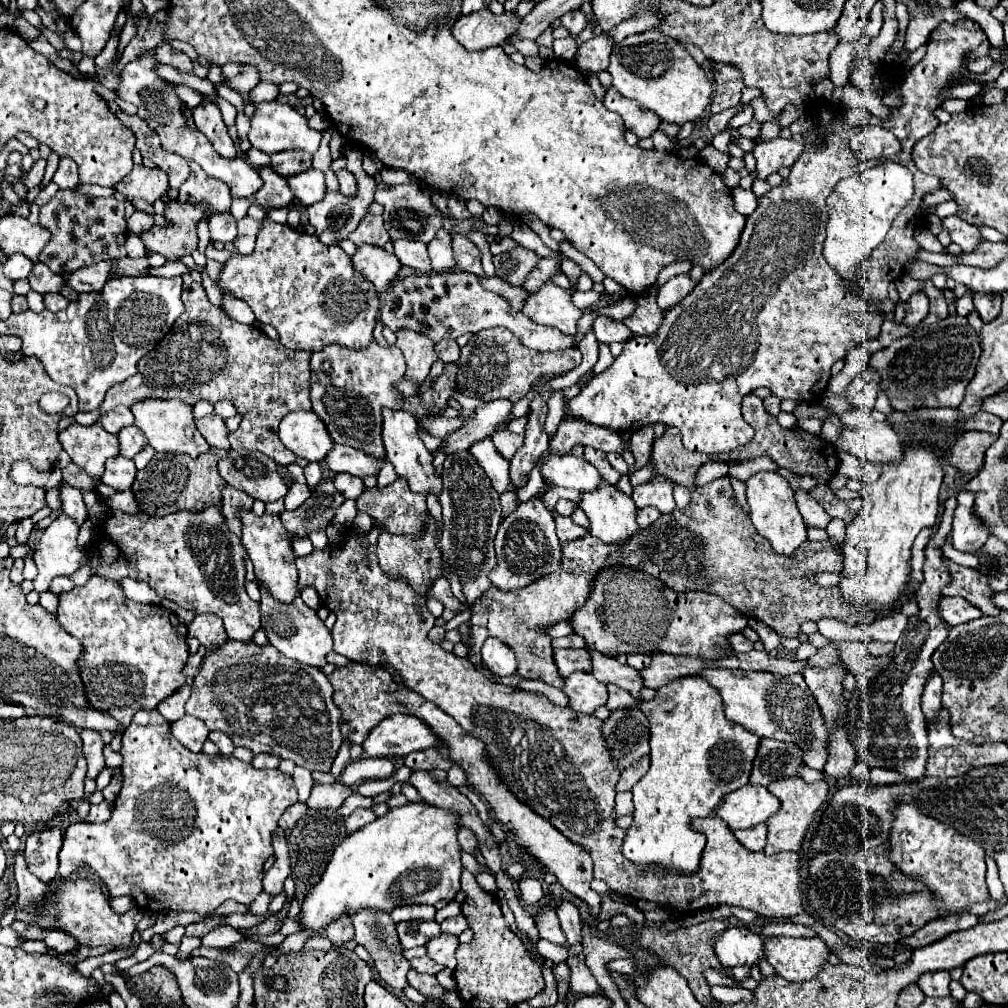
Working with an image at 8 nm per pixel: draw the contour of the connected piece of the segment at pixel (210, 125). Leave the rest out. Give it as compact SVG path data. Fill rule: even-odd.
M209 100L201 102L197 108L193 108L193 122L211 140L213 148L221 156L231 158L231 160L237 156L237 148L227 134L227 126L223 124L223 118L221 118L217 104L213 104Z

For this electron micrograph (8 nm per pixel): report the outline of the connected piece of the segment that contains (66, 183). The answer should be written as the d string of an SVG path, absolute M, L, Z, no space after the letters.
M61 158L59 162L59 170L53 176L53 182L63 190L63 188L71 188L75 190L79 186L79 170L77 164L69 158Z

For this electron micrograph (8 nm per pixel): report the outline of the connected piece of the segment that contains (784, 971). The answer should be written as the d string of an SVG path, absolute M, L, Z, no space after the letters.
M771 936L763 942L763 948L767 962L775 968L775 972L791 982L805 982L815 978L829 956L829 948L819 936Z

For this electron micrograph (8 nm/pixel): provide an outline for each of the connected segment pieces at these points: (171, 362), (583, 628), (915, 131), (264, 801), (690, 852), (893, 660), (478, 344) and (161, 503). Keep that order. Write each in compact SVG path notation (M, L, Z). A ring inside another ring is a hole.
M183 276L181 298L185 304L185 312L177 318L159 346L139 360L139 372L107 392L105 402L101 404L101 412L105 414L119 404L131 406L133 402L141 402L143 398L181 398L191 406L199 400L229 400L241 416L239 430L229 434L231 448L259 450L283 466L295 462L297 456L281 444L277 426L287 412L311 410L311 354L281 346L279 338L271 340L257 326L229 320L219 306L213 306L207 300L203 286L191 276ZM205 330L213 332L207 336L209 342L201 344Z
M609 566L597 572L589 600L571 614L569 622L573 632L577 632L589 648L605 656L665 652L721 658L723 652L731 652L727 636L731 632L741 632L747 626L747 616L719 596L707 592L679 594L641 570Z
M961 20L957 24L941 24L937 30L933 30L929 38L929 52L925 54L925 58L915 68L905 72L903 80L899 82L905 104L897 110L891 110L891 118L885 120L885 128L891 130L901 142L901 152L891 156L891 160L903 164L913 172L915 194L907 202L905 210L895 216L885 240L861 264L861 288L857 294L827 264L821 254L827 222L825 198L833 192L839 180L873 168L877 160L859 160L849 146L849 138L855 136L857 130L843 128L839 114L825 106L825 102L811 102L807 106L807 112L813 112L817 124L813 126L813 130L805 132L805 136L825 138L825 146L817 150L805 150L801 154L801 158L791 166L791 172L783 180L783 184L771 188L765 196L759 198L755 212L747 216L745 230L733 254L725 262L721 262L721 266L707 270L693 292L685 296L677 306L663 312L663 324L655 334L629 338L623 344L623 352L615 358L615 362L601 374L593 376L569 402L567 416L571 414L569 418L579 418L615 432L633 432L643 428L645 424L663 422L681 430L683 446L687 450L717 454L745 446L753 438L751 426L741 418L741 400L751 390L767 386L779 398L789 398L793 402L819 402L831 378L831 366L837 360L845 358L845 354L857 348L863 340L879 336L883 314L875 310L875 304L887 296L887 286L903 274L905 264L913 260L915 252L919 250L919 244L913 238L913 232L917 228L919 204L925 194L941 188L941 184L935 176L927 176L917 170L911 158L913 146L921 138L925 138L927 132L933 132L933 128L937 128L939 120L933 116L933 108L941 104L941 90L947 86L947 82L963 78L963 72L967 68L961 60L989 56L989 48L991 44L977 22Z
M139 710L129 728L123 732L123 778L125 784L115 800L111 818L103 824L87 824L87 822L75 822L69 824L69 828L65 830L63 836L63 848L59 852L59 878L73 878L77 876L83 868L89 868L89 872L93 876L97 876L109 892L109 898L115 896L131 896L139 908L143 910L151 910L151 912L163 912L163 910L193 910L199 914L211 914L221 902L225 900L235 900L239 904L249 904L263 888L261 888L261 878L263 878L263 864L269 856L273 856L273 846L271 846L271 838L273 832L277 830L277 820L281 818L281 814L285 812L287 806L297 802L297 790L293 786L293 778L281 774L279 770L255 770L251 764L245 764L233 756L217 756L217 758L209 758L207 754L195 754L191 750L187 750L179 740L173 738L171 734L171 726L167 724L167 720L157 712L157 710Z
M685 676L669 682L669 686L661 686L657 696L649 702L641 702L641 712L649 720L651 730L651 768L649 772L633 786L633 824L627 830L623 842L623 854L631 862L639 862L641 866L649 866L649 872L655 872L653 864L665 866L671 870L679 870L683 874L691 874L697 870L701 852L705 846L705 836L689 828L691 818L711 816L715 806L729 792L745 786L749 782L749 770L753 768L753 758L757 756L757 746L761 738L753 732L747 732L739 724L733 724L725 718L721 694L709 682L703 682L701 676Z
M949 498L945 502L945 510L941 514L941 524L937 534L927 544L927 560L923 566L925 582L915 594L919 604L917 616L911 616L907 628L901 634L901 640L895 642L895 648L883 658L871 658L865 652L865 646L859 644L859 654L851 652L845 654L843 660L849 664L851 672L857 676L857 686L851 692L849 708L849 740L857 752L857 758L863 760L867 766L881 766L889 770L897 770L911 780L919 780L925 776L925 762L927 762L927 726L925 716L921 712L921 690L933 670L931 654L937 650L939 644L947 638L949 624L937 614L937 598L941 598L941 590L951 582L949 568L945 566L943 558L943 544L947 534L951 532L951 520L957 500Z
M489 328L481 330L471 338L467 346L461 348L459 358L459 392L475 398L483 398L485 402L493 402L497 398L509 398L513 404L519 402L531 388L533 380L541 374L561 374L565 370L573 370L581 364L579 348L569 348L561 352L537 352L525 348L509 330Z
M211 448L197 458L189 458L187 454L155 452L147 468L137 472L137 478L131 486L139 508L151 516L165 516L179 510L205 510L209 506L219 506L225 480L217 472L217 462L225 456L225 452L227 450Z

